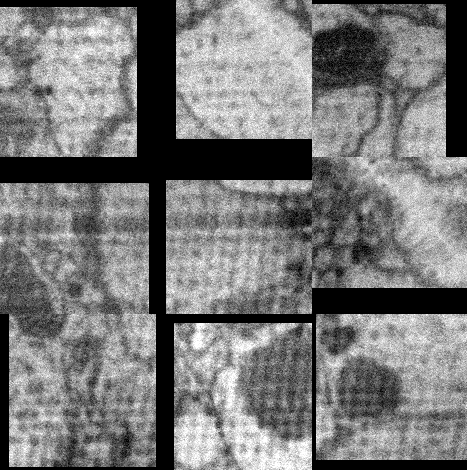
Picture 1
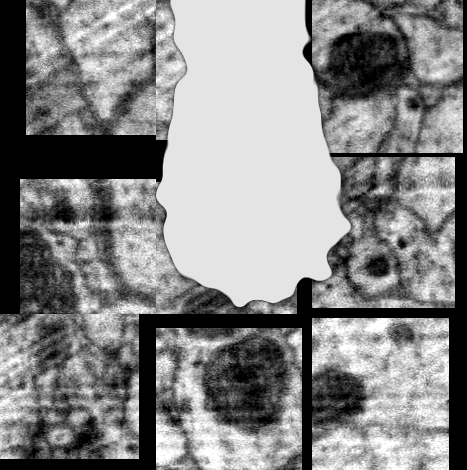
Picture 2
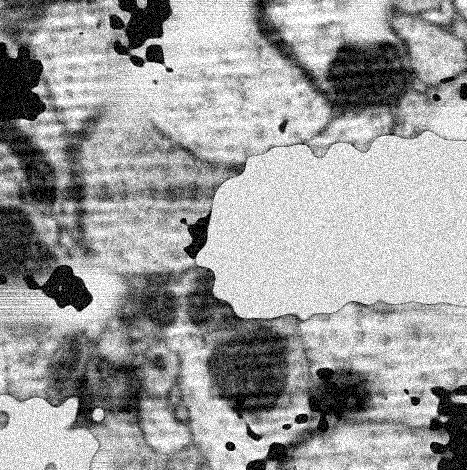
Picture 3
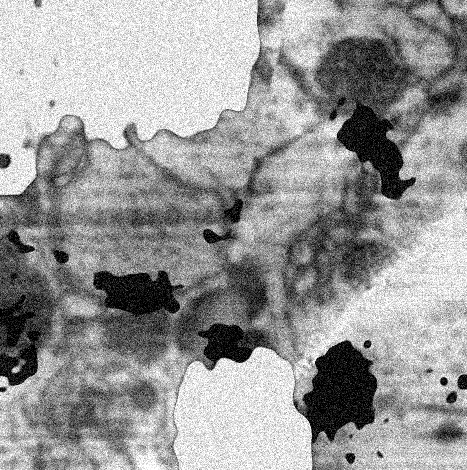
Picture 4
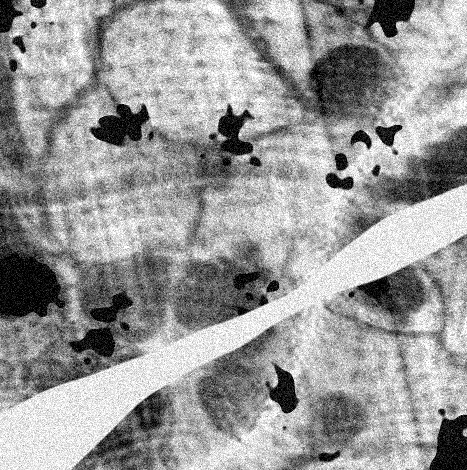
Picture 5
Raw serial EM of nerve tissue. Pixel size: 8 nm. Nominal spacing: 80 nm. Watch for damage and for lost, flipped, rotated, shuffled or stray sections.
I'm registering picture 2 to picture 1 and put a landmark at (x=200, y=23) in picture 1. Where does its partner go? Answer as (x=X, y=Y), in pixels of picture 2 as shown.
(x=158, y=13)

